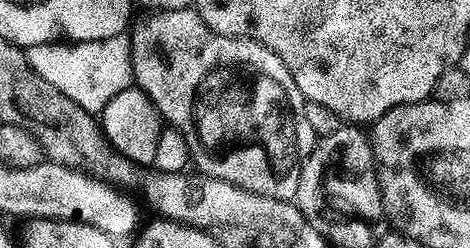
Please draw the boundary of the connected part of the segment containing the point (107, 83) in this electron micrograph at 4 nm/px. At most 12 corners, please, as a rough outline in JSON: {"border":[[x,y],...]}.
{"border":[[128,36],[28,46],[83,111],[134,84]]}

